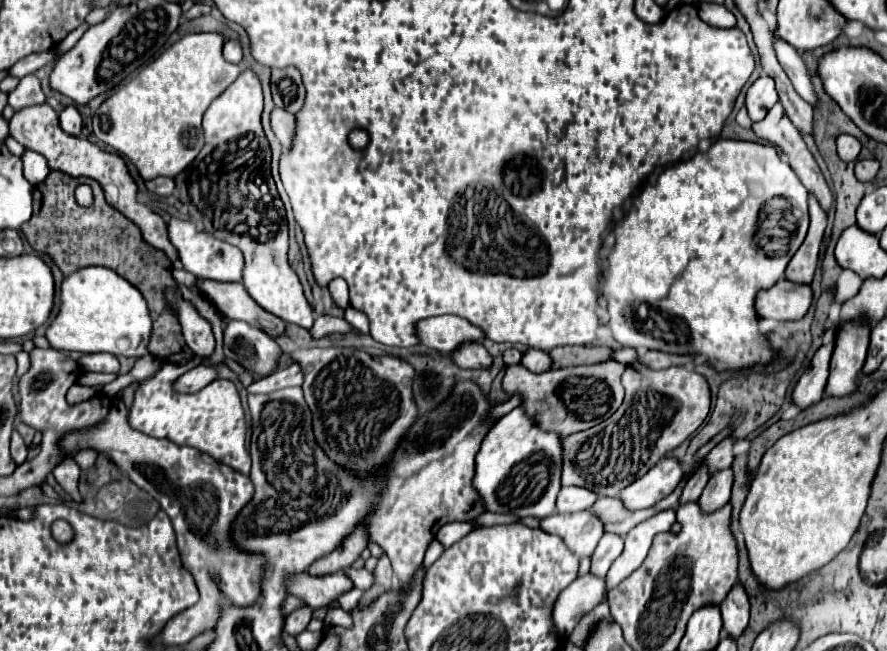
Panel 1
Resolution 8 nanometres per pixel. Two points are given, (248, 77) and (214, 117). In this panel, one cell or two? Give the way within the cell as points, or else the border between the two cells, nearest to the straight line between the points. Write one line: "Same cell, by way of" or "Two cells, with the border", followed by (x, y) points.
Same cell, by way of (241, 82)

